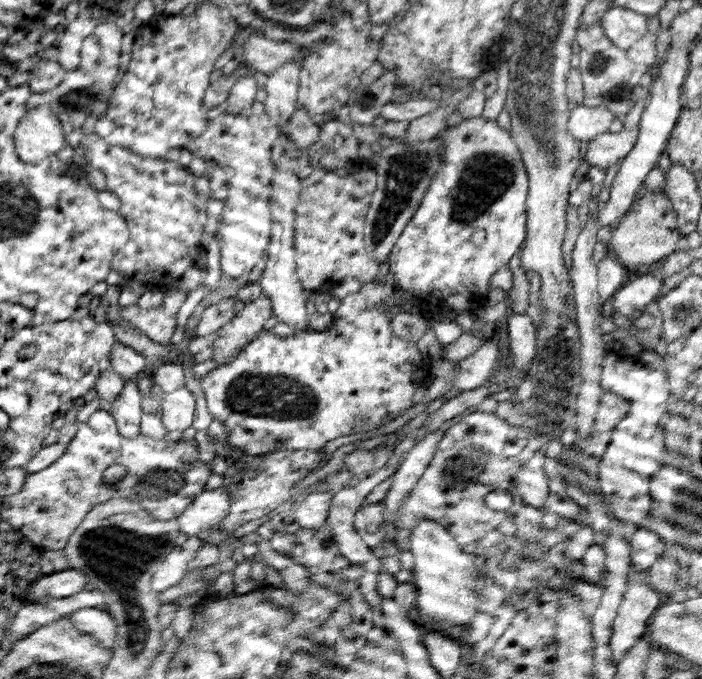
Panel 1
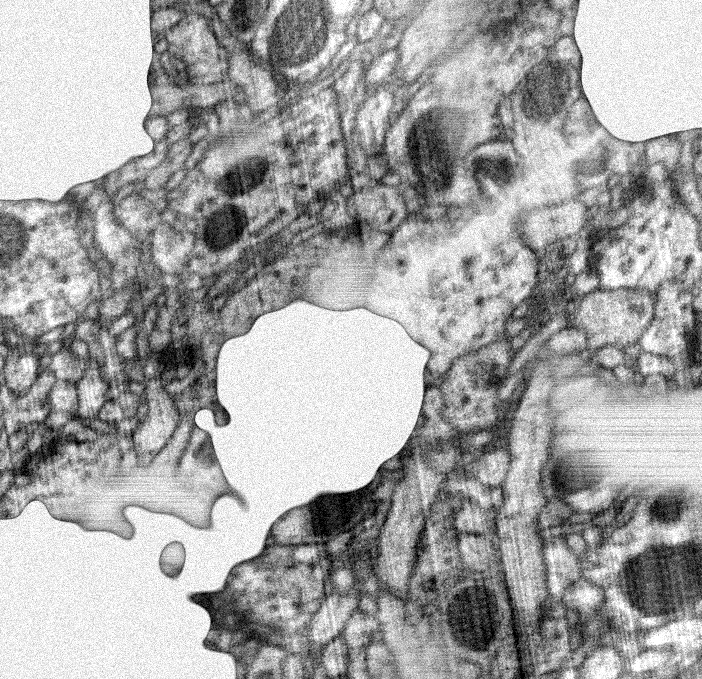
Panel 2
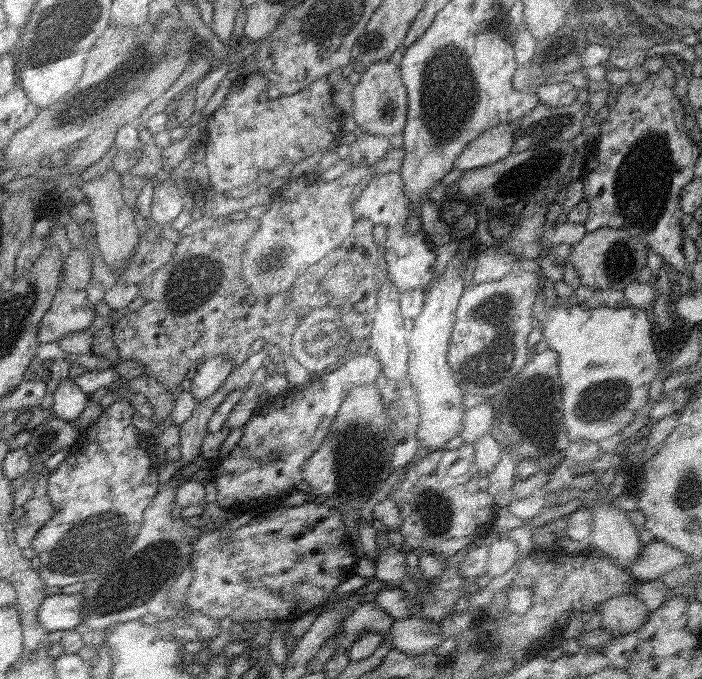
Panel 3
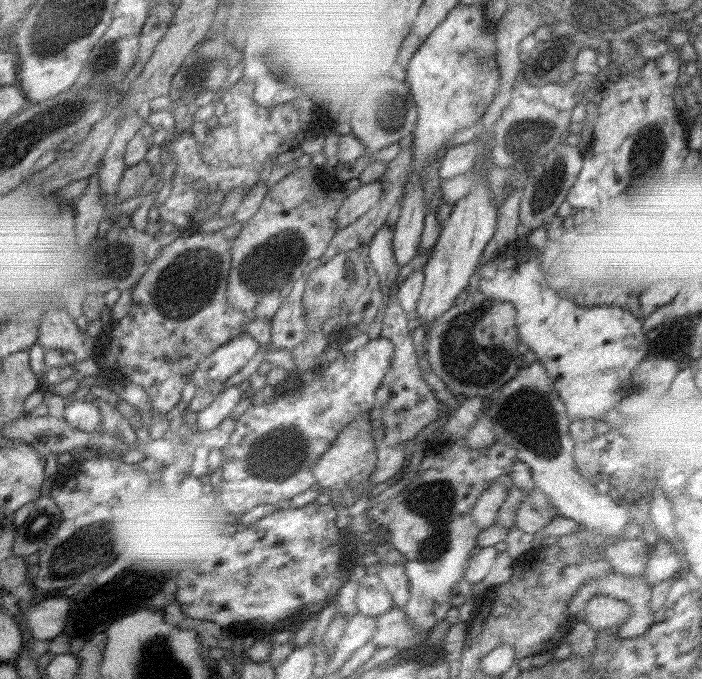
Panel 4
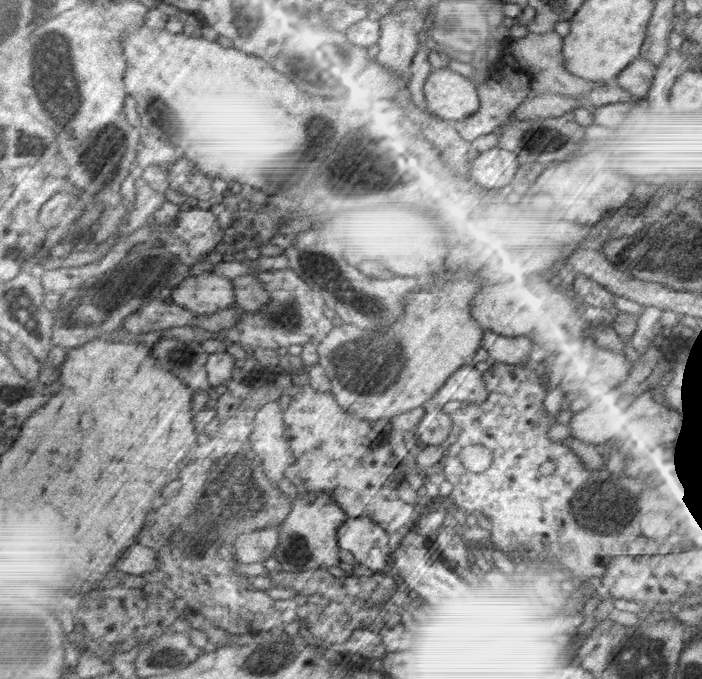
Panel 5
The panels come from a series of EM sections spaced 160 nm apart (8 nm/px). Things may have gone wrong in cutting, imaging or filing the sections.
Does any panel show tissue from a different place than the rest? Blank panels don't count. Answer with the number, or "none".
5

